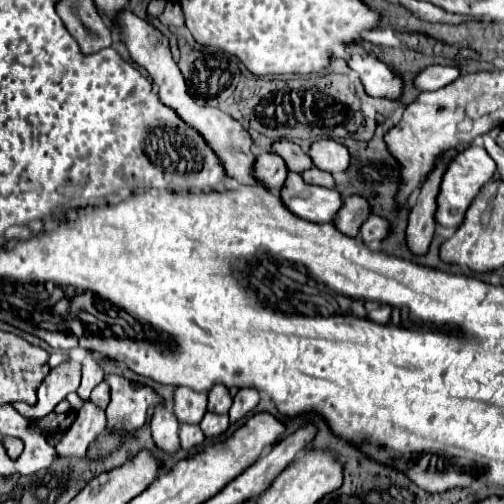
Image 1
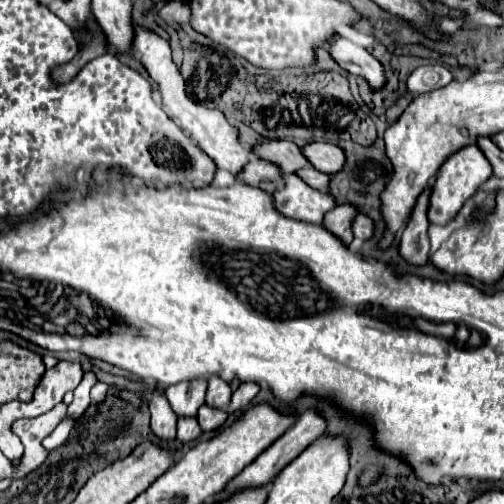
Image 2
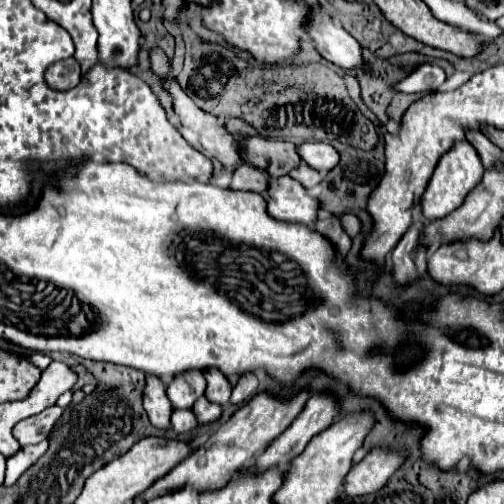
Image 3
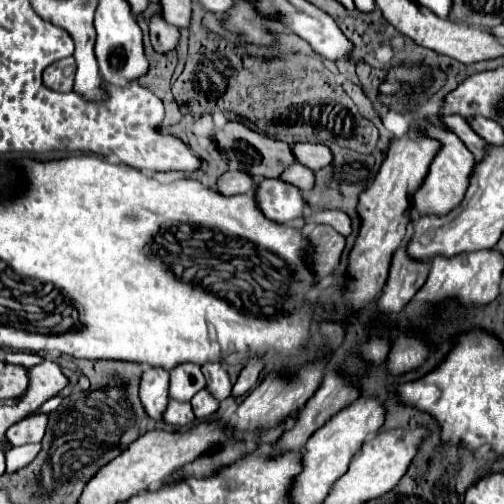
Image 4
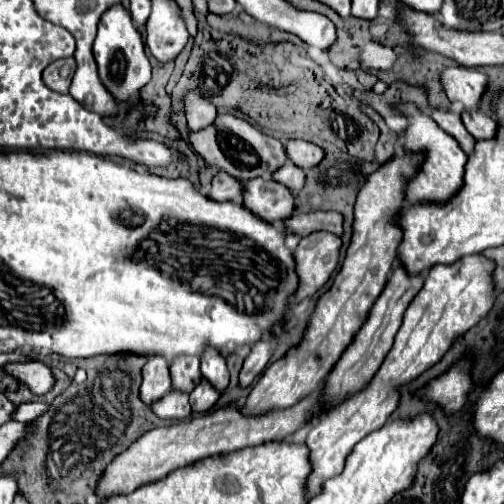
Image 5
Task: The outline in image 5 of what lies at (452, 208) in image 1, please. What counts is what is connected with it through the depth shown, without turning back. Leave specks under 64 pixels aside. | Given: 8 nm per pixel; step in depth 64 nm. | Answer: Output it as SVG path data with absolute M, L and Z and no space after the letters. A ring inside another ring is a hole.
M400 102L394 106L394 110L400 112L402 116L406 116L406 120L408 120L408 126L406 126L404 138L402 138L402 148L408 152L420 152L424 156L414 178L410 178L406 182L404 202L410 206L410 204L416 204L422 200L448 200L456 190L460 190L468 156L462 152L462 148L456 144L456 140L452 140L444 130L440 130L438 124L430 116L424 116L416 104Z

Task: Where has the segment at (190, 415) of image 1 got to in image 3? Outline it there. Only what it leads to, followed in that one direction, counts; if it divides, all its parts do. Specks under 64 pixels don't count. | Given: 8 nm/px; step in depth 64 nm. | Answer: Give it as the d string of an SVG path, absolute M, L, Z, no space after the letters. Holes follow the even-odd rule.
M188 370L174 376L168 384L168 398L174 408L192 408L206 390L206 378L200 370Z

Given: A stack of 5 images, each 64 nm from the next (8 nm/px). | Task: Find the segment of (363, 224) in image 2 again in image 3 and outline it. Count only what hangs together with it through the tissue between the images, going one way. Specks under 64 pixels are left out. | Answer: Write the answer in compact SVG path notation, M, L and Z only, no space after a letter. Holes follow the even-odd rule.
M338 214L338 220L350 238L360 232L360 220L354 214Z

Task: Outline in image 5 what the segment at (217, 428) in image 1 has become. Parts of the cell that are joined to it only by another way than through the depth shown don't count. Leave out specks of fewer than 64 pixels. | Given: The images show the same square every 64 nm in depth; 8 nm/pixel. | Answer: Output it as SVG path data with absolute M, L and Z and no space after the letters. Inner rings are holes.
M202 378L200 384L190 392L190 404L192 404L192 410L194 410L196 414L208 412L208 410L216 404L218 396L220 396L218 390L216 390L206 378Z

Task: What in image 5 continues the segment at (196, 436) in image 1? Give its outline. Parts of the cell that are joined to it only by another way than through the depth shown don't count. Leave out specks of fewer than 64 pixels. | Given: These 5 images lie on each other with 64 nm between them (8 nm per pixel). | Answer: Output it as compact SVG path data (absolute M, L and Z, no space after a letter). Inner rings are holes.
M170 390L160 400L152 402L152 412L168 420L186 420L192 416L188 394L180 390Z

